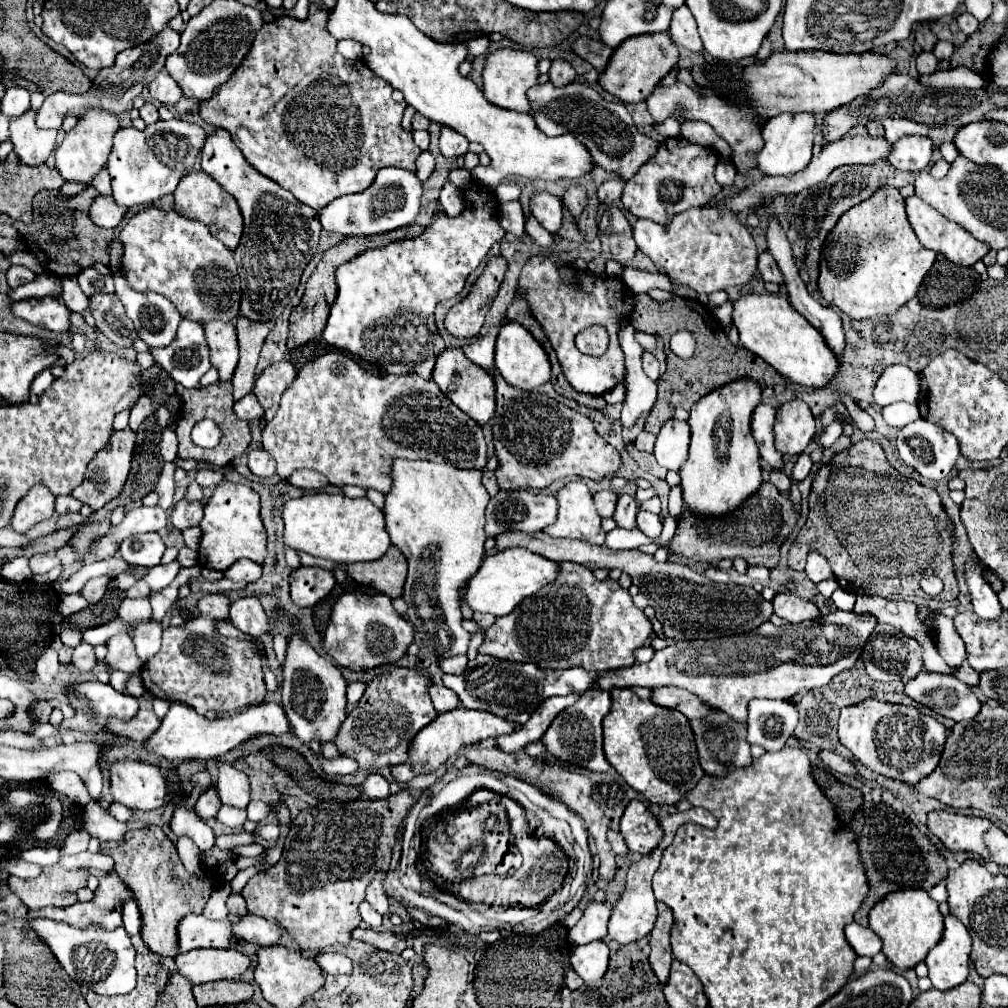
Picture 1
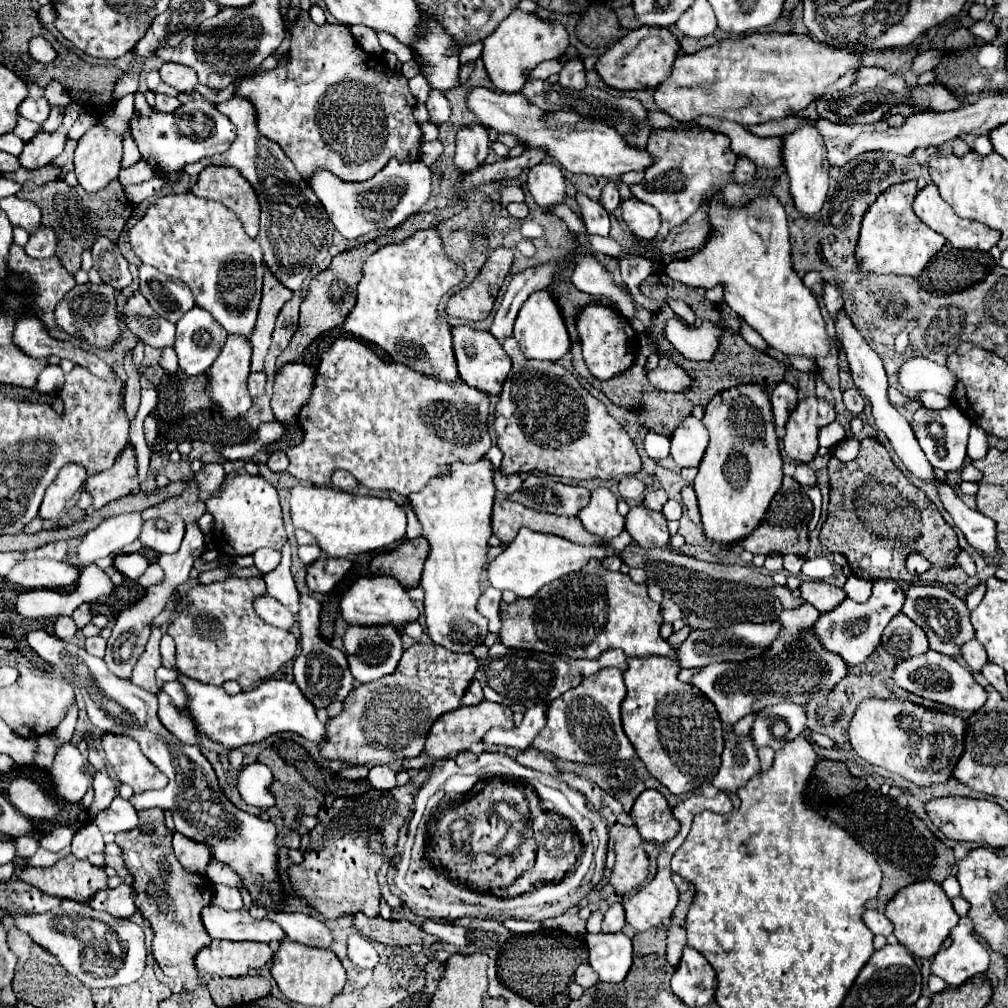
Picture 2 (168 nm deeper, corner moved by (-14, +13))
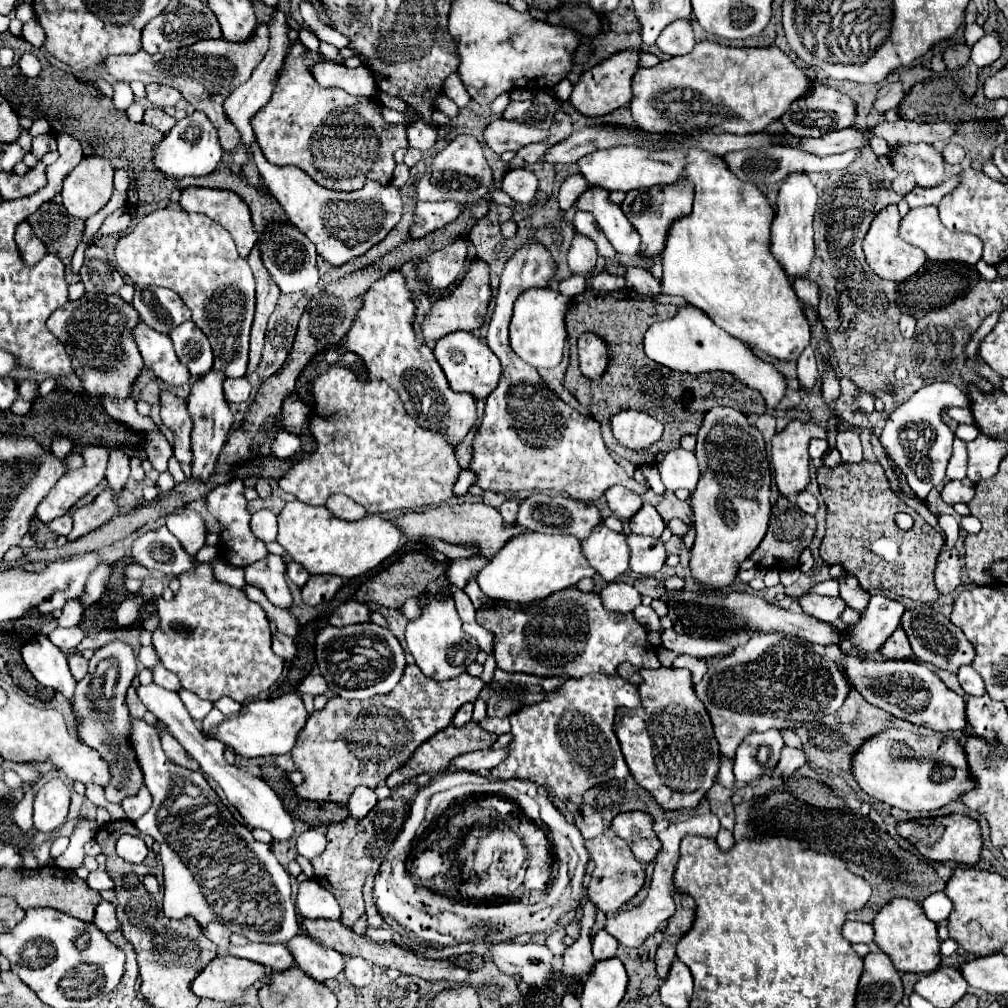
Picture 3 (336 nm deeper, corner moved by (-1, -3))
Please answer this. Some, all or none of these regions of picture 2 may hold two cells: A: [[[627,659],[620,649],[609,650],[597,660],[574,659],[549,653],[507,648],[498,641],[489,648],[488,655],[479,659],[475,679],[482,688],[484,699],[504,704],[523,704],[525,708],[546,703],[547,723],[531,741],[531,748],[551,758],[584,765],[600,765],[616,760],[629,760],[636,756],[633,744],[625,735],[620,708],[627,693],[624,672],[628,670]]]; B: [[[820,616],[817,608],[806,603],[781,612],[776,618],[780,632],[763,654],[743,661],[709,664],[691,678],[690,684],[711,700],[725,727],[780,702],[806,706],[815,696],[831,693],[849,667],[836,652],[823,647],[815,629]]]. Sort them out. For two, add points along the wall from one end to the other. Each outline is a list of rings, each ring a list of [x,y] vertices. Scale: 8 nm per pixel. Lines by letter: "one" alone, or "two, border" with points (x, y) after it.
A: two, border (623, 673), (615, 666), (603, 667), (588, 675), (577, 686), (546, 703)
B: one

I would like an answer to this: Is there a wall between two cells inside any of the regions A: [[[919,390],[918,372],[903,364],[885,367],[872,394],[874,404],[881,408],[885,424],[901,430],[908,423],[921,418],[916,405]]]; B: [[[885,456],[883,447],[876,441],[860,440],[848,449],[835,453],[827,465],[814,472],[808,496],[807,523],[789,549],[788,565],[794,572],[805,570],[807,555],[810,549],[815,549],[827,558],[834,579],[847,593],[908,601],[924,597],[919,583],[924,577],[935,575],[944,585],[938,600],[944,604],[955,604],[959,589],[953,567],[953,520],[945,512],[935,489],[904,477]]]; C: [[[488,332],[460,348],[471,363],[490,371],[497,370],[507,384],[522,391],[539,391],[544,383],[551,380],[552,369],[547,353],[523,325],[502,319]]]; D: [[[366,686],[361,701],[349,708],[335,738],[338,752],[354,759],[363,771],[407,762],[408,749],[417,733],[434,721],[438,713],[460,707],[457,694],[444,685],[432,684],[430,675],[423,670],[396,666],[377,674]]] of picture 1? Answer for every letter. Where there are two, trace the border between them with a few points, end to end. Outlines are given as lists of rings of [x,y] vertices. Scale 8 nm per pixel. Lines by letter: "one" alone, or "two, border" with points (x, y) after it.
A: two, border (915, 403), (898, 400), (886, 404), (881, 409)
B: one
C: two, border (505, 320), (495, 337), (493, 368)
D: two, border (431, 683), (427, 693), (432, 705), (438, 712)

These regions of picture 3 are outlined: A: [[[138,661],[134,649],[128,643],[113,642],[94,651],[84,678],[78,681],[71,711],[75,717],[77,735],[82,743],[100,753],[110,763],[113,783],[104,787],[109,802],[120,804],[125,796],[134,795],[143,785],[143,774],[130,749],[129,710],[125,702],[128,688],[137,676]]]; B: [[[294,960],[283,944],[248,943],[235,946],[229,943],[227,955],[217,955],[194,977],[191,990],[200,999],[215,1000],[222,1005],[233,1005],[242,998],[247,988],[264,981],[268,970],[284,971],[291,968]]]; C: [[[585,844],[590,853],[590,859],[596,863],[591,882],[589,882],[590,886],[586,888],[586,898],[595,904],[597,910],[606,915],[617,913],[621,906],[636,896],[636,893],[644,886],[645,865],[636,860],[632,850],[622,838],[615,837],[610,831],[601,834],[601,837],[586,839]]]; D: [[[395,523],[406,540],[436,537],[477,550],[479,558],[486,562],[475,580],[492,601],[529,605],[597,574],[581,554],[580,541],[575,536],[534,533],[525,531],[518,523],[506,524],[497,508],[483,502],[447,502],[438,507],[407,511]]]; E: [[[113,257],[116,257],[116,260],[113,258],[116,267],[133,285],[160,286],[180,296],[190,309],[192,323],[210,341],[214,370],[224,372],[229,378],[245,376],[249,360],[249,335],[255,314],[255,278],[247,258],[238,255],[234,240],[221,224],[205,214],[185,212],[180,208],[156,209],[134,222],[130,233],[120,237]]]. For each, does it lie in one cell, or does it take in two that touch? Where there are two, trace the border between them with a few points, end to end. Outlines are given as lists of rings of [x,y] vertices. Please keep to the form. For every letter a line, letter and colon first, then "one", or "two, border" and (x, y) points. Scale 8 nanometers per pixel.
A: one
B: two, border (227, 955), (253, 959), (262, 963), (268, 969)
C: one
D: two, border (525, 533), (514, 535), (492, 557), (485, 560)
E: one

